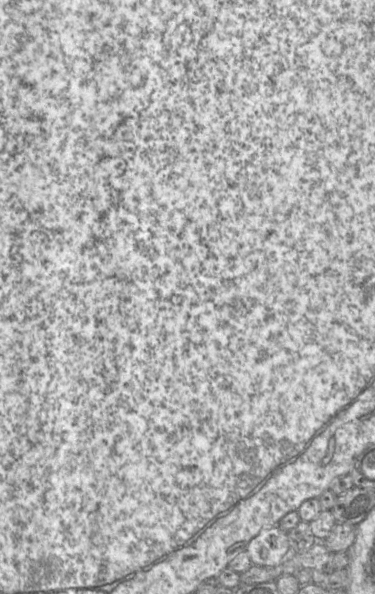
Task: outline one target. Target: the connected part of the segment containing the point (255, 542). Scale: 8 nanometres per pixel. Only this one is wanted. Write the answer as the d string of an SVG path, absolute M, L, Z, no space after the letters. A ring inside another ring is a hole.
M278 526L264 528L250 540L246 552L255 566L273 568L299 552L293 551L287 532Z

